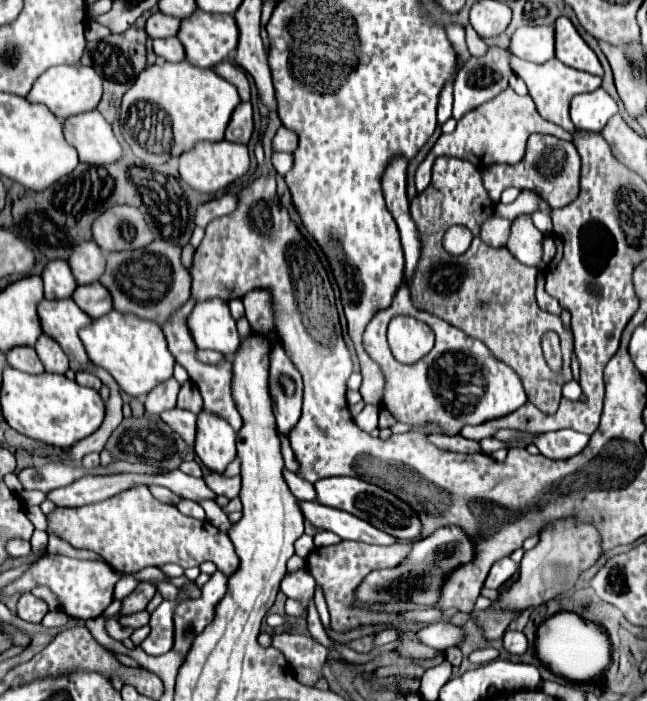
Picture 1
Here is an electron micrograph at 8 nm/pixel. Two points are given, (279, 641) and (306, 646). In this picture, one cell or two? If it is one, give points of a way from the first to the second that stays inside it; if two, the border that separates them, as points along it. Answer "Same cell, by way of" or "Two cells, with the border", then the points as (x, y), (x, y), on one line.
Same cell, by way of (292, 641)

